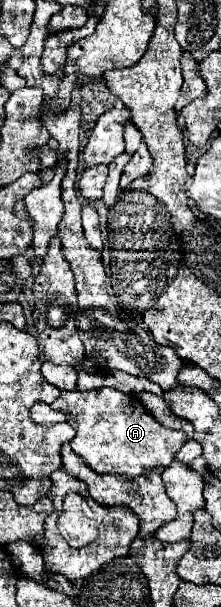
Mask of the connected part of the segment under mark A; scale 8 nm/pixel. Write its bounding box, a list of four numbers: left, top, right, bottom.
[53,389,187,479]

